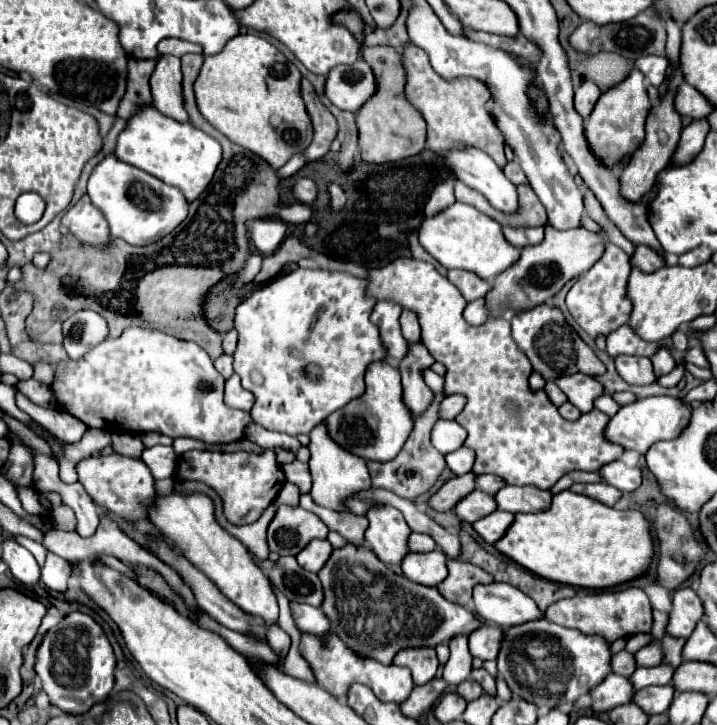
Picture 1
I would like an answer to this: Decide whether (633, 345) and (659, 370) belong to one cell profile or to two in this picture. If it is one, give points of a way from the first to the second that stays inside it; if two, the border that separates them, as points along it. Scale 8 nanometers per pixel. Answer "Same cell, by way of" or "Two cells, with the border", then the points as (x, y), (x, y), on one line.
Two cells, with the border (650, 358), (658, 349), (668, 347), (676, 361), (677, 367)

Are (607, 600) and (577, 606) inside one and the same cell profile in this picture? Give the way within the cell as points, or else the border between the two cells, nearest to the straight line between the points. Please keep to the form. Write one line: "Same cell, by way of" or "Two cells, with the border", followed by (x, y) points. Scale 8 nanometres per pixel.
Same cell, by way of (594, 609)

